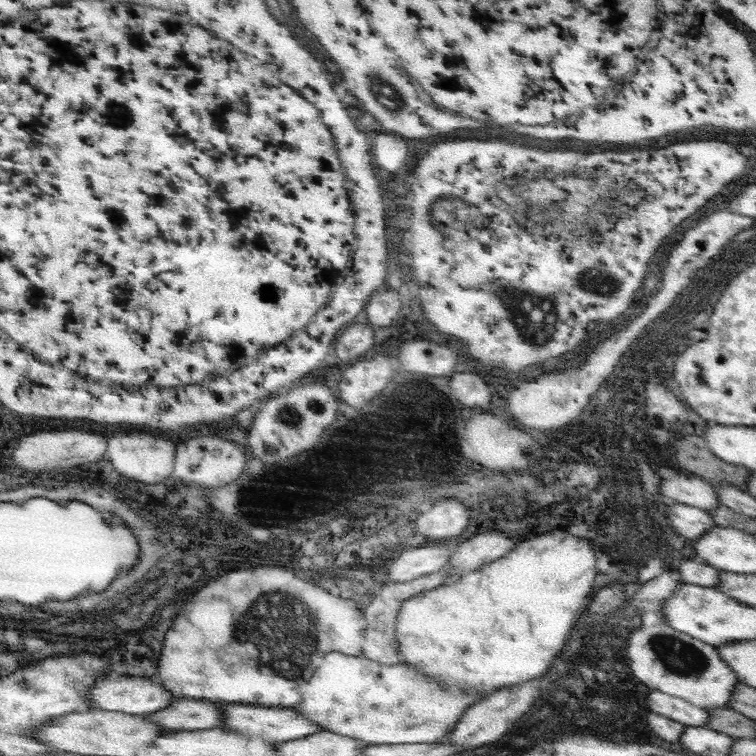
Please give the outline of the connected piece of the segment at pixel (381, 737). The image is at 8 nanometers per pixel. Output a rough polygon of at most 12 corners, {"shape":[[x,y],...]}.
{"shape":[[327,654],[295,712],[365,746],[439,744],[469,696]]}

